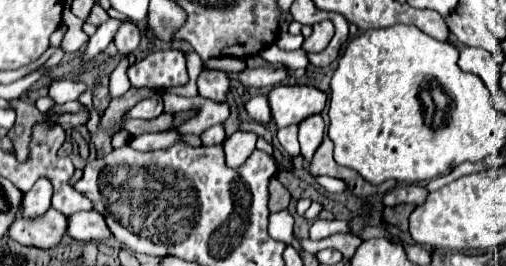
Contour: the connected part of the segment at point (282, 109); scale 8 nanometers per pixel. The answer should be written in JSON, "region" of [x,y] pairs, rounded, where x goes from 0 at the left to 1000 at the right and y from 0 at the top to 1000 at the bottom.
{"region":[[[543,323],[532,346],[540,459],[551,481],[591,466],[642,406],[642,353],[619,323]]]}

